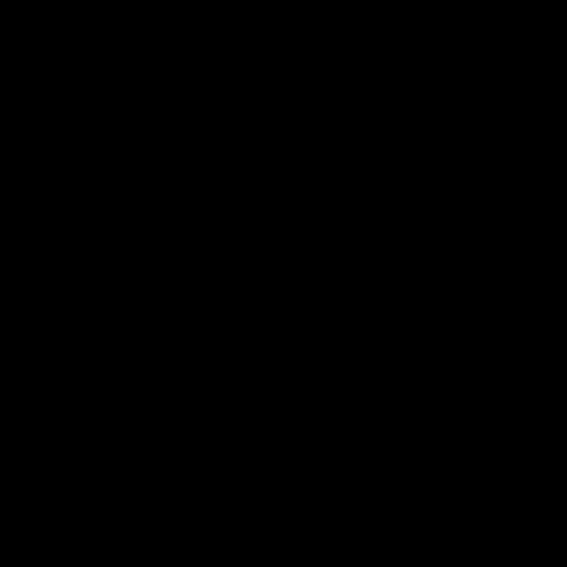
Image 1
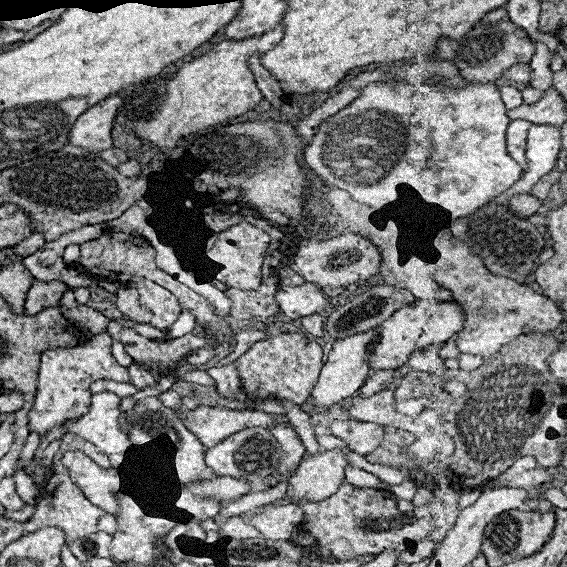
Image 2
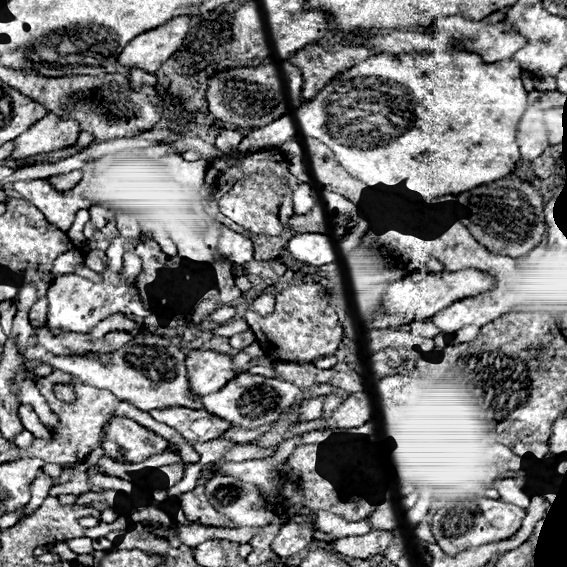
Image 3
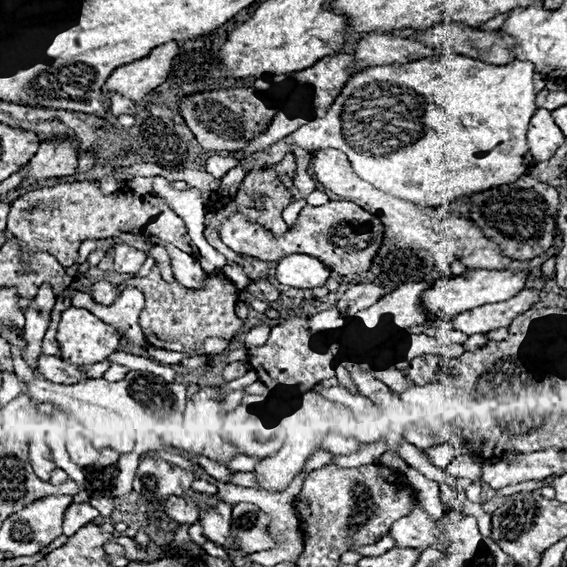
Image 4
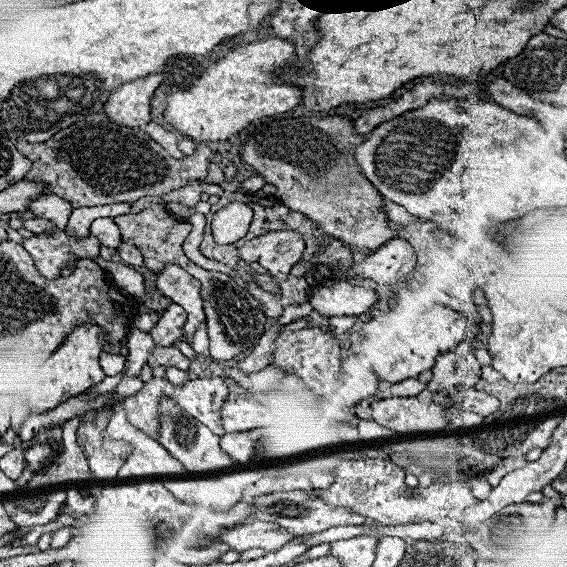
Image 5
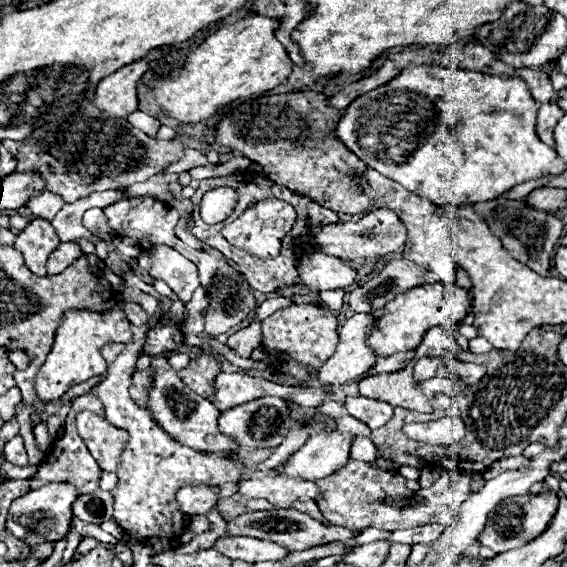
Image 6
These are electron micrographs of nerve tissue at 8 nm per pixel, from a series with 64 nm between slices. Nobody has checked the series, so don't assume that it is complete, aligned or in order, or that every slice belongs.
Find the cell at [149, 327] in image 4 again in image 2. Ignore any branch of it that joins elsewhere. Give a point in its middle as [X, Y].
[164, 353]

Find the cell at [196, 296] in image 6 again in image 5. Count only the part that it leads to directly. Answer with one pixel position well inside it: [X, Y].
[200, 343]

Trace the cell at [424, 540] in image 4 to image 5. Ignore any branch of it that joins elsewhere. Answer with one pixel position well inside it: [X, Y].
[357, 556]

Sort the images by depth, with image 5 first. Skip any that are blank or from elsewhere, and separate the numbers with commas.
5, 6, 2, 3, 4

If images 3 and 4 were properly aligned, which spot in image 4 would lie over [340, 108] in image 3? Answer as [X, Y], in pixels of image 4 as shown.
[356, 118]

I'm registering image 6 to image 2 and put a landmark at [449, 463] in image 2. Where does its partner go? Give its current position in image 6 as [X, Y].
[460, 445]

